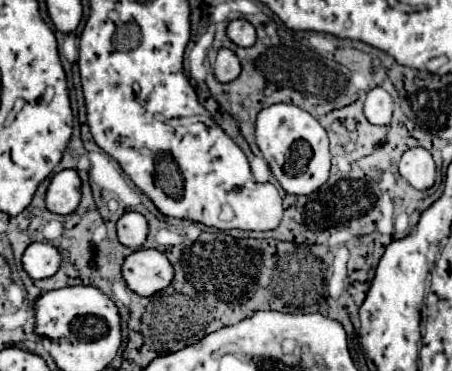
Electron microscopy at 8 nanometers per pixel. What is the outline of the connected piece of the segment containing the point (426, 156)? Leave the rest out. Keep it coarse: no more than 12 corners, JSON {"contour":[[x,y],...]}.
{"contour":[[423,147],[401,157],[401,177],[425,191],[435,183],[435,161]]}

